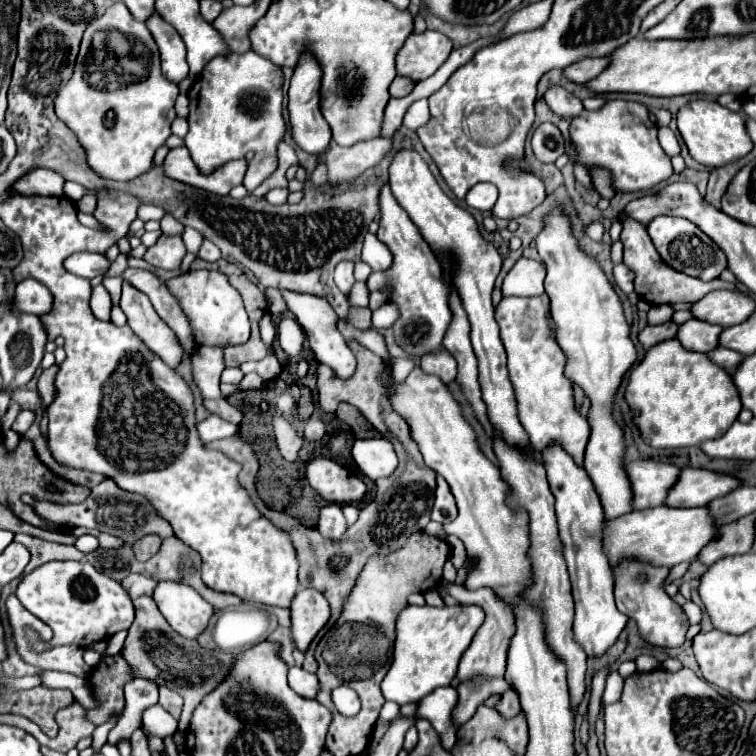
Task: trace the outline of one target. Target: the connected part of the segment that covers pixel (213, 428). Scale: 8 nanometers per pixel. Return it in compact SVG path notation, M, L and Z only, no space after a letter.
M210 415L206 421L200 421L196 427L198 427L198 435L204 443L238 435L238 425L230 425L220 415Z

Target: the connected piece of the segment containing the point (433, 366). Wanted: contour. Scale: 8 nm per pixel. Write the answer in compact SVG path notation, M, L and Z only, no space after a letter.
M444 347L432 353L424 353L420 367L424 373L438 375L444 383L450 383L456 377L456 359Z

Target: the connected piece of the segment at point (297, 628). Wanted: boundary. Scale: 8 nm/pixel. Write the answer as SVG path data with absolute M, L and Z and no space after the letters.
M300 589L290 605L292 609L292 637L300 651L306 651L318 631L330 619L330 605L316 589Z

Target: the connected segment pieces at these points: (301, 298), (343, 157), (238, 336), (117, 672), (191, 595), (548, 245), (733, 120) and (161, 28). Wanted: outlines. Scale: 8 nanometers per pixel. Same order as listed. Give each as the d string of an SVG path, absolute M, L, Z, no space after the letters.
M282 291L282 295L284 295L286 303L288 303L288 309L296 315L296 321L300 323L300 327L308 335L308 341L310 341L310 347L312 347L316 359L320 363L328 365L340 379L352 377L352 371L356 371L356 357L350 351L350 347L346 345L344 337L338 333L338 329L336 329L338 317L336 317L334 309L328 305L328 301L322 299L322 297L316 297L316 295L308 295L308 293Z
M376 137L372 141L358 141L352 147L330 145L330 151L320 155L320 161L328 165L328 181L340 183L358 177L366 169L378 165L378 161L388 153L390 139Z
M188 271L182 277L170 279L168 289L178 297L184 313L190 317L192 329L202 345L240 345L250 337L250 321L240 293L228 283L220 271Z
M122 655L102 657L100 665L92 671L90 683L94 685L94 695L100 701L98 709L86 711L94 725L102 725L116 711L122 711L122 687L132 679L132 671L122 659Z
M160 581L154 591L154 601L172 629L188 639L196 639L214 615L214 607L184 583Z
M552 207L544 217L544 227L536 237L536 249L546 265L544 289L550 297L550 311L556 323L556 341L568 357L566 375L590 399L590 441L586 445L584 467L600 495L606 521L626 515L632 509L632 485L624 467L624 431L614 419L614 395L626 371L638 359L630 339L630 325L624 317L622 303L606 279L598 261L586 255L574 233L570 217L562 207Z
M714 99L688 101L678 111L676 125L678 125L678 131L686 143L692 159L696 159L698 163L708 165L708 167L720 167L720 165L726 165L730 161L736 161L740 157L744 157L746 153L750 153L750 149L752 149L752 141L746 133L744 115L722 107Z
M154 13L154 17L150 17L146 21L146 27L150 29L150 33L154 35L154 39L158 43L160 57L162 57L162 73L170 81L180 83L188 75L186 45L182 41L182 37L158 13Z

